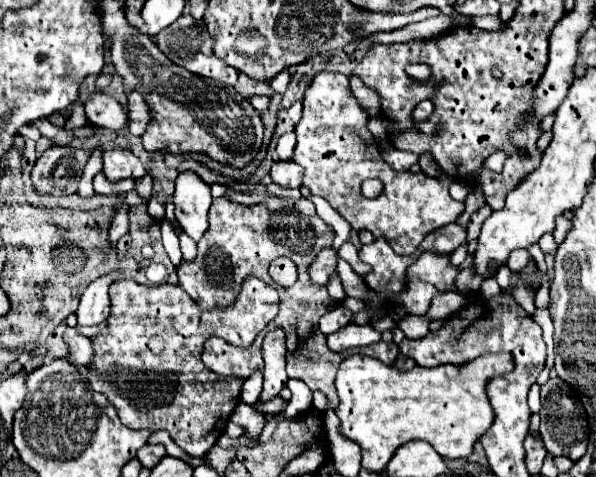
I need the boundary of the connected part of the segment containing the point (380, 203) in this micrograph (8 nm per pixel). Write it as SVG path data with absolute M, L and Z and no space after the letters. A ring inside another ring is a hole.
M321 72L313 78L305 90L303 116L295 126L297 146L293 160L305 168L303 186L325 198L353 230L369 230L375 238L385 238L397 254L413 254L419 242L431 230L455 222L463 212L463 202L449 196L451 176L441 174L439 178L423 172L397 172L385 160L381 160L375 136L367 128L369 112L357 102L349 88L345 74ZM377 178L383 182L379 196L367 200L361 194L361 182Z

